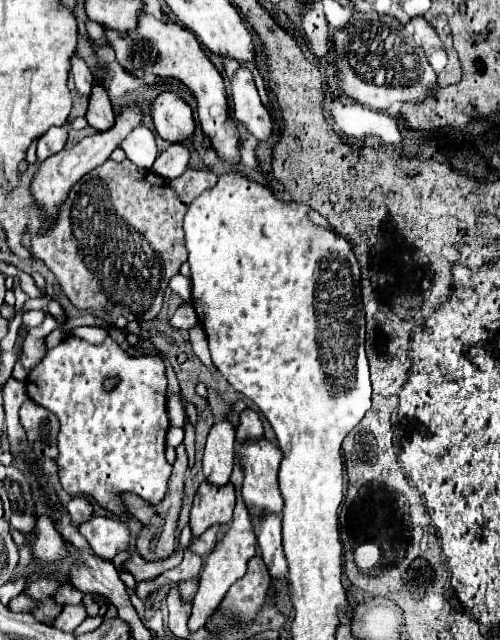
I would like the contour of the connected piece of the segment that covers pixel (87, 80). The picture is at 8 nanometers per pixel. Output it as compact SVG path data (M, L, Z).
M72 54L70 56L70 72L74 76L74 82L76 82L76 90L82 94L82 96L88 96L90 90L92 90L92 70L86 66L86 62L78 56L78 54Z

